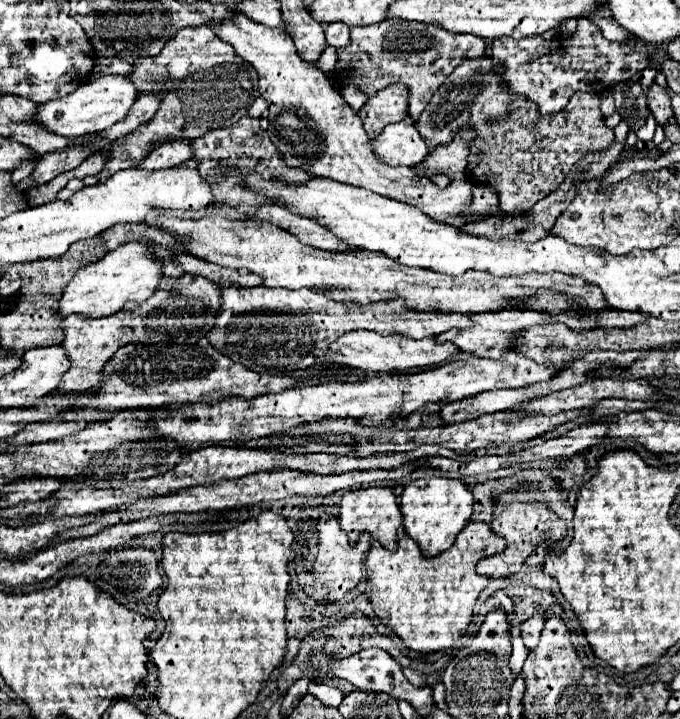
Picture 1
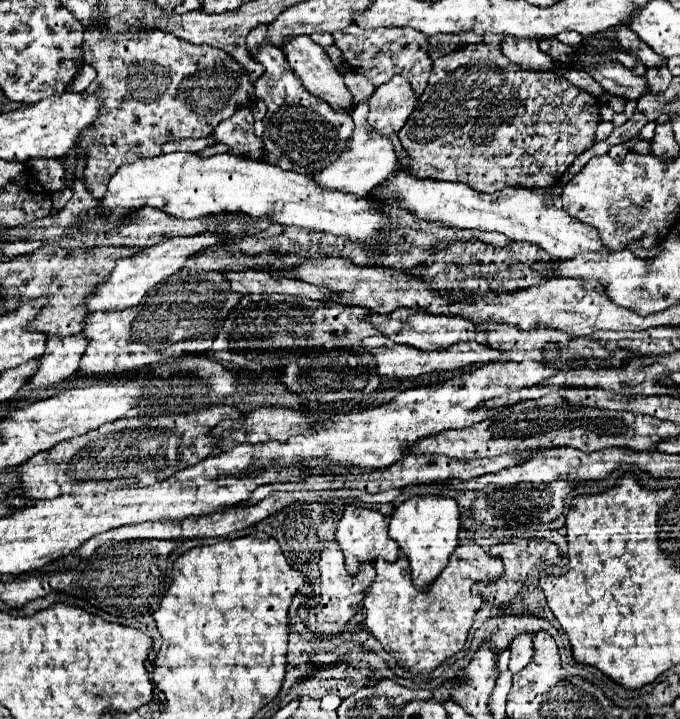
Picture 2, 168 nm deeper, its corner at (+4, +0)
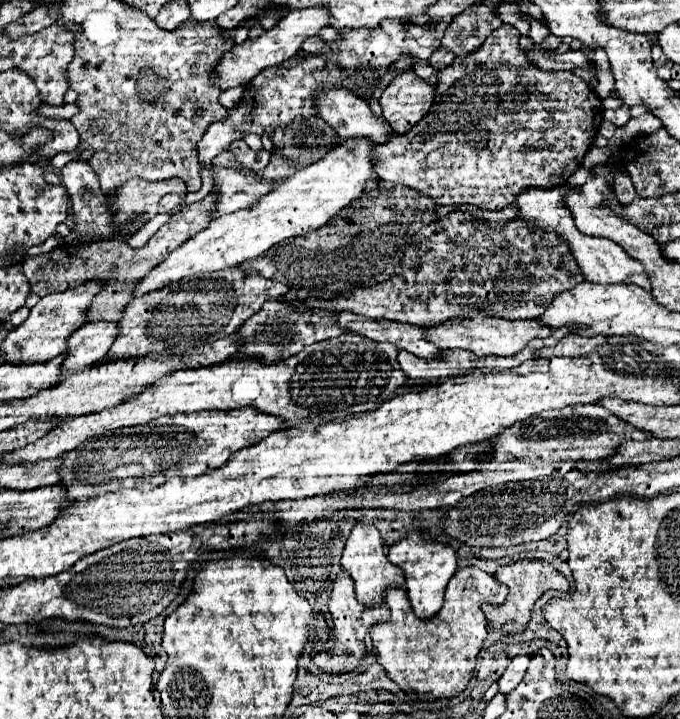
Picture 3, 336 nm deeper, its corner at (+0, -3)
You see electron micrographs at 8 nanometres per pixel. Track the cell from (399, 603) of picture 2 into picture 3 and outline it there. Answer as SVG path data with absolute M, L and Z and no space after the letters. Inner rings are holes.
M463 567L453 575L445 593L443 609L429 621L415 617L405 589L389 591L389 595L385 595L385 603L391 611L391 621L371 627L373 647L387 677L405 693L413 691L425 695L415 697L417 701L459 697L473 679L475 659L487 637L487 623L481 605L489 603L497 607L503 605L505 597L507 587L475 567Z

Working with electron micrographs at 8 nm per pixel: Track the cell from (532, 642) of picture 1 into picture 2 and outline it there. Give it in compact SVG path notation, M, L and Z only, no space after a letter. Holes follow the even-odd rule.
M523 632L517 634L511 642L511 662L509 662L509 670L515 674L519 672L533 656L533 634Z

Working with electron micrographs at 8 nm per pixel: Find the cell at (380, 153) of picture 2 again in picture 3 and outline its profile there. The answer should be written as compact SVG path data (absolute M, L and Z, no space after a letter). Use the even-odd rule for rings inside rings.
M347 139L317 163L297 171L289 179L279 181L277 187L267 195L263 195L255 205L213 219L205 231L199 231L193 239L177 247L161 265L157 265L137 285L133 297L141 297L149 291L163 289L165 285L181 281L185 277L237 267L243 261L251 261L263 255L273 245L285 239L299 237L323 227L343 207L361 197L363 183L375 177L371 149L373 143L369 143L367 139L351 139L351 141Z

